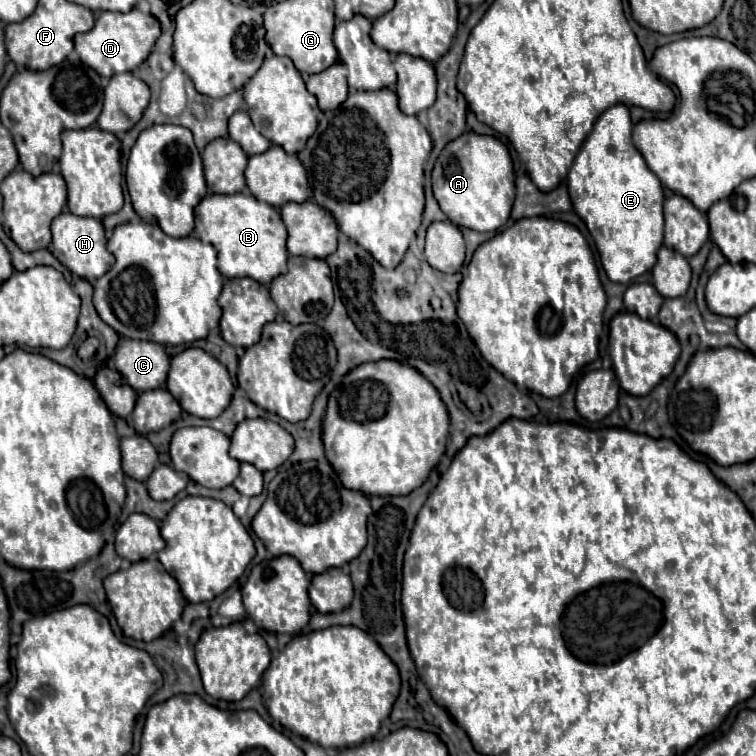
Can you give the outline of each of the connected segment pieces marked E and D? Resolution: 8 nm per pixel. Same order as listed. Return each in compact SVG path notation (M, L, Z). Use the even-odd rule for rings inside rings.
M625 105L607 109L595 123L591 135L577 153L577 159L567 175L567 187L577 215L585 221L601 255L607 277L615 283L629 283L635 277L653 269L657 261L657 249L663 245L663 187L659 179L649 171L645 159L635 149L631 139L633 123Z
M131 9L129 13L103 11L89 33L75 37L75 51L87 67L93 67L103 77L113 77L117 73L135 71L149 57L149 51L153 49L157 37L159 29L155 17L143 17L143 13L137 9Z

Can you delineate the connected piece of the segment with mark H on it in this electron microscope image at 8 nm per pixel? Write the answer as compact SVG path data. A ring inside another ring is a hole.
M61 213L57 219L53 219L51 231L53 231L53 241L49 245L49 251L71 273L79 275L81 279L87 279L87 281L99 279L113 265L113 255L105 247L107 237L105 237L103 223L99 219L95 219L95 217L77 217L73 213Z

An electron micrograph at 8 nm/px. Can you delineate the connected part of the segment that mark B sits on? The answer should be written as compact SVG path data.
M235 193L235 195L207 195L197 207L195 207L195 237L199 237L203 243L211 243L217 251L217 263L219 271L225 277L251 277L259 283L269 285L277 275L287 271L287 229L281 221L281 215L275 211L275 207L257 201L253 195Z

